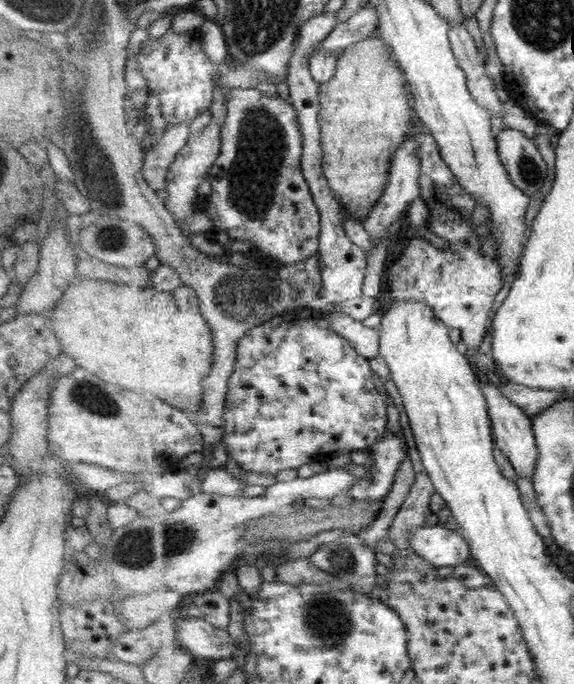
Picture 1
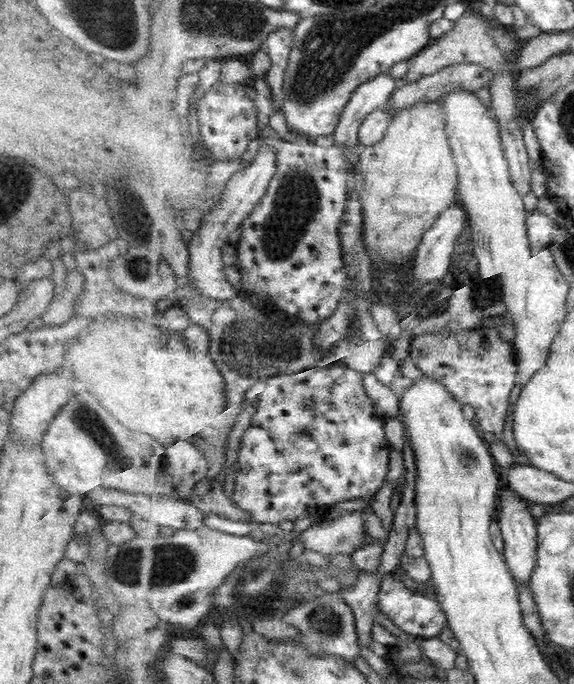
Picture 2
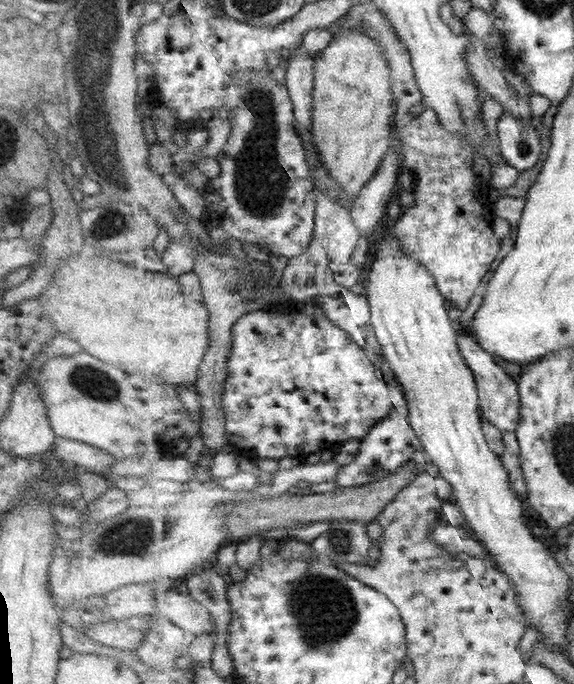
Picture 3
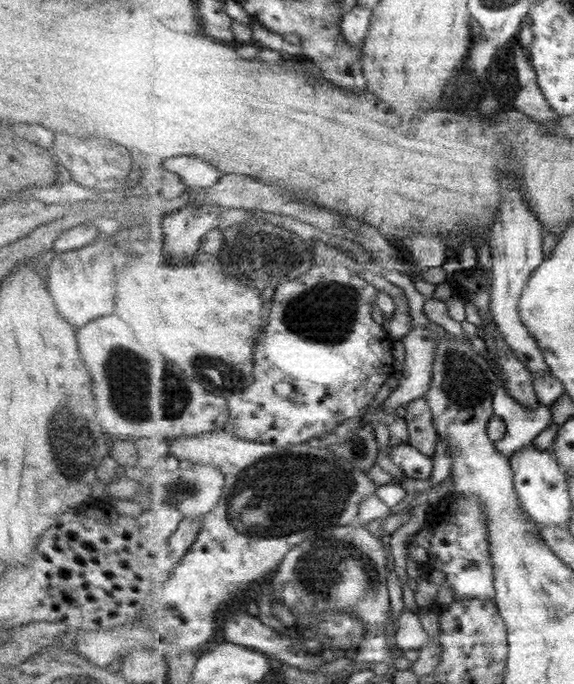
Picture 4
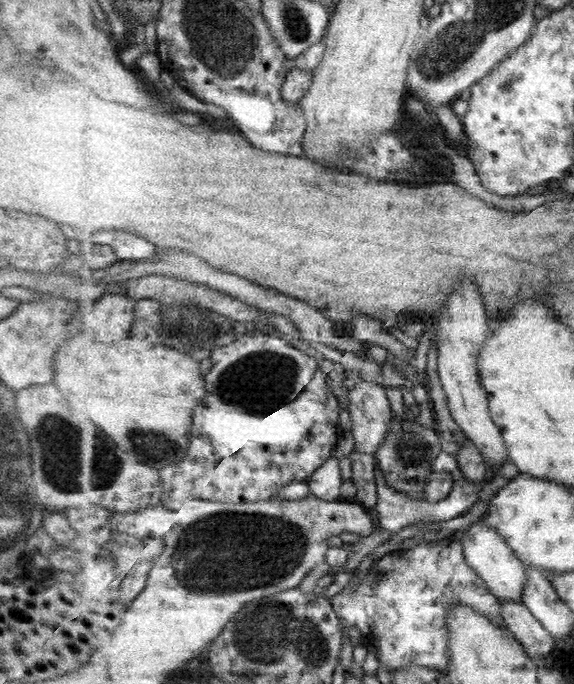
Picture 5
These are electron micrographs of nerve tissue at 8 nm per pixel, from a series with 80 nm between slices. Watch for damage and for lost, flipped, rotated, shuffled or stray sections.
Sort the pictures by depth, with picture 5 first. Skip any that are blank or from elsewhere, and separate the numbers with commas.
5, 4, 2, 1, 3

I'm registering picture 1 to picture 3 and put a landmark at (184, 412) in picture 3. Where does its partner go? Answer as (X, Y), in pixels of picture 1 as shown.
(183, 427)

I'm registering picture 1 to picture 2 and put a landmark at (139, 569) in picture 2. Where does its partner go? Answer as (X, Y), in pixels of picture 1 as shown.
(151, 545)

